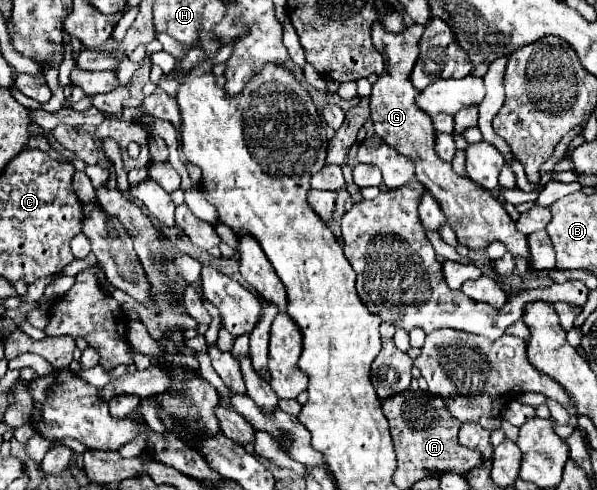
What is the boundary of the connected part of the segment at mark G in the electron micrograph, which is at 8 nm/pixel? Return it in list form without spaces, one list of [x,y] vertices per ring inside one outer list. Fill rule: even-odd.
[[[379,23],[373,25],[373,45],[385,57],[385,71],[373,83],[371,101],[369,101],[375,135],[379,135],[383,141],[387,141],[387,145],[391,145],[393,149],[397,149],[415,163],[415,177],[437,199],[443,213],[447,215],[447,223],[455,231],[457,241],[461,245],[473,249],[473,247],[485,247],[493,241],[501,241],[513,257],[523,257],[527,263],[531,263],[527,237],[523,237],[523,233],[515,229],[515,223],[507,215],[503,201],[491,191],[479,189],[479,185],[475,185],[471,179],[459,177],[451,169],[451,163],[445,163],[435,155],[433,149],[435,129],[431,125],[431,117],[423,115],[423,111],[415,105],[415,97],[419,95],[419,91],[415,91],[409,79],[411,65],[415,65],[415,57],[419,51],[417,43],[423,37],[423,31],[425,31],[423,25],[413,25],[405,33],[395,35],[395,33],[387,33]]]

